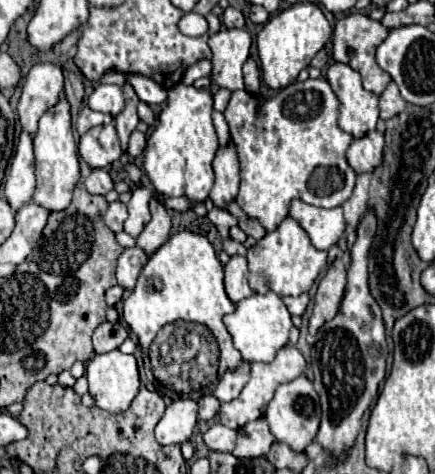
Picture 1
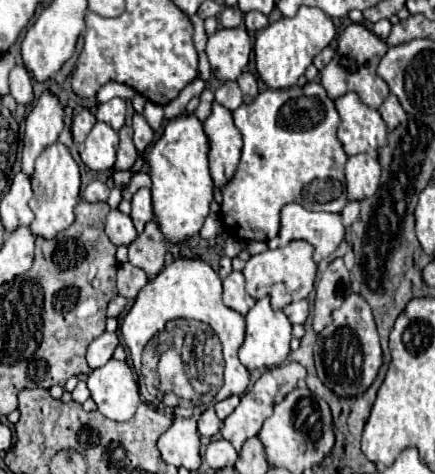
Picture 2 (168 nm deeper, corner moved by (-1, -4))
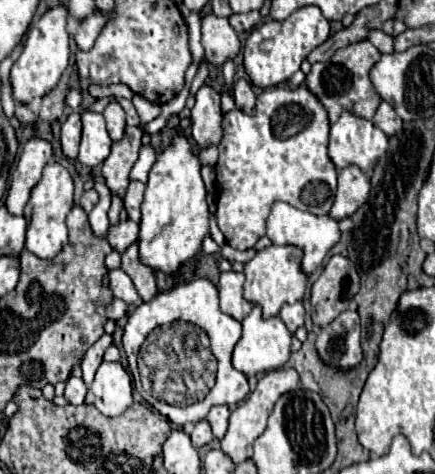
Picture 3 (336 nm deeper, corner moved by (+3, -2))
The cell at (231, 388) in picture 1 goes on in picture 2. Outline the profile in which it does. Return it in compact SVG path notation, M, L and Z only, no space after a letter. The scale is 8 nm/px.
M229 396L229 398L221 400L221 402L217 402L215 412L217 412L219 420L225 420L237 408L237 404L239 404L239 396Z

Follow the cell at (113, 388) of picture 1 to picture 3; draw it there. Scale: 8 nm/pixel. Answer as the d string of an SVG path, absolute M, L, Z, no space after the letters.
M101 362L89 388L95 394L95 406L103 416L121 416L133 404L131 376L121 362Z

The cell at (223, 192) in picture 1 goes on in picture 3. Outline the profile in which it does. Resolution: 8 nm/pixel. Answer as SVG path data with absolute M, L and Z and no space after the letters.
M201 86L195 96L195 106L191 110L193 122L193 138L201 150L209 146L219 146L223 138L223 112L221 112L221 98L209 86Z

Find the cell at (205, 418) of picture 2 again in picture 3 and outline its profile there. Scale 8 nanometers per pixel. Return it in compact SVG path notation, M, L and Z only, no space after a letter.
M199 420L191 430L191 440L193 440L193 446L197 446L197 448L203 444L209 444L213 440L211 424L207 420Z

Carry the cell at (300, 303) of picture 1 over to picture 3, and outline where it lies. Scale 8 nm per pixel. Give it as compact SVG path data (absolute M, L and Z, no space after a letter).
M295 302L295 304L285 304L279 312L279 318L285 322L285 326L295 332L299 326L303 326L303 318L305 318L305 310L303 310L303 304L301 302Z

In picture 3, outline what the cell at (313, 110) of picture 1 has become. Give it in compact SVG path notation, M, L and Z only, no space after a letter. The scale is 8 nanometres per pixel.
M301 84L299 88L273 86L265 88L257 96L255 114L231 110L223 116L223 140L219 144L217 172L217 224L225 234L229 246L237 250L251 248L261 236L265 236L265 222L271 206L283 200L299 210L311 214L327 214L333 206L337 192L337 168L327 154L329 118L319 98Z

